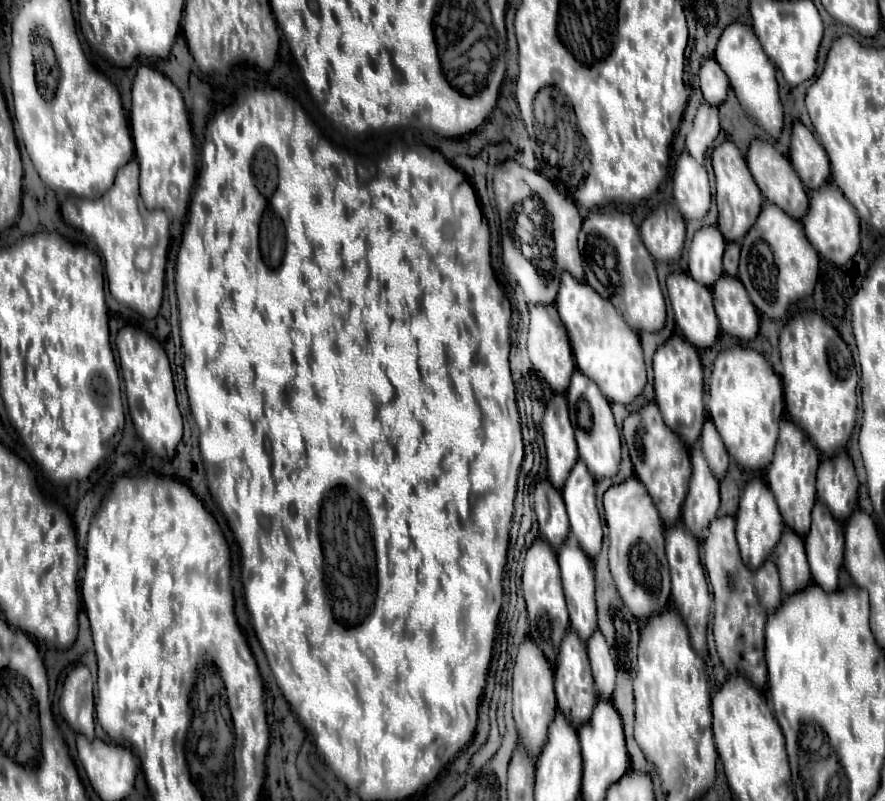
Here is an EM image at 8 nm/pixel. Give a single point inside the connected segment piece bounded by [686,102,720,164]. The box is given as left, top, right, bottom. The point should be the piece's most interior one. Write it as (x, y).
(706, 126)

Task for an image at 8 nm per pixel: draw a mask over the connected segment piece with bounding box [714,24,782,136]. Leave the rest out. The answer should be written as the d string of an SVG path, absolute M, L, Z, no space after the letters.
M730 24L726 32L722 32L718 40L718 48L714 52L718 64L726 72L730 86L734 88L742 108L772 136L778 136L782 130L782 104L778 98L778 84L774 78L774 64L770 64L770 58L762 52L762 46L758 44L758 38L754 36L754 30L746 24Z

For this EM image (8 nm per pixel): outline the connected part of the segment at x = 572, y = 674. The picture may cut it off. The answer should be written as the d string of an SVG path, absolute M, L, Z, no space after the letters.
M566 632L564 640L562 640L562 648L556 660L556 674L554 674L554 688L556 688L556 702L558 702L558 710L566 714L566 718L574 724L580 726L586 720L590 720L592 716L592 708L596 702L596 688L594 688L594 678L590 672L590 660L586 656L586 644L582 644L582 640L578 640L578 636L574 636L574 632Z

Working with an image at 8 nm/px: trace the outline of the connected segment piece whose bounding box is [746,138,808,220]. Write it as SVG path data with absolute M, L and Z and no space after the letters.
M752 138L750 142L750 148L748 148L748 154L746 154L746 162L748 162L748 168L758 184L758 188L762 190L762 194L776 206L780 206L782 210L786 210L790 216L794 218L802 218L806 214L806 208L808 208L808 194L806 194L806 188L804 184L800 184L800 176L794 172L794 166L792 162L782 154L778 152L770 142L766 140L760 140L760 138Z

